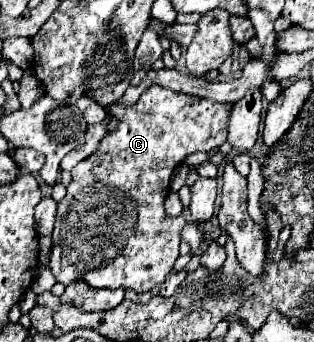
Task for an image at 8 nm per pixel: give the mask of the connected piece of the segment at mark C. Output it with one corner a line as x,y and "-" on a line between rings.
161,85
145,89
133,107
111,105
111,115
119,115
121,119
119,129
109,131
99,143
99,149
71,169
73,179
67,187
67,195
57,203
57,221
49,259
53,277
63,285
83,279
91,287
123,287
137,293
161,285
179,257
179,231
185,225
181,215
165,215
163,201
169,195
169,179
185,155
195,151
213,151
227,139
225,125
229,109
227,103
177,93

